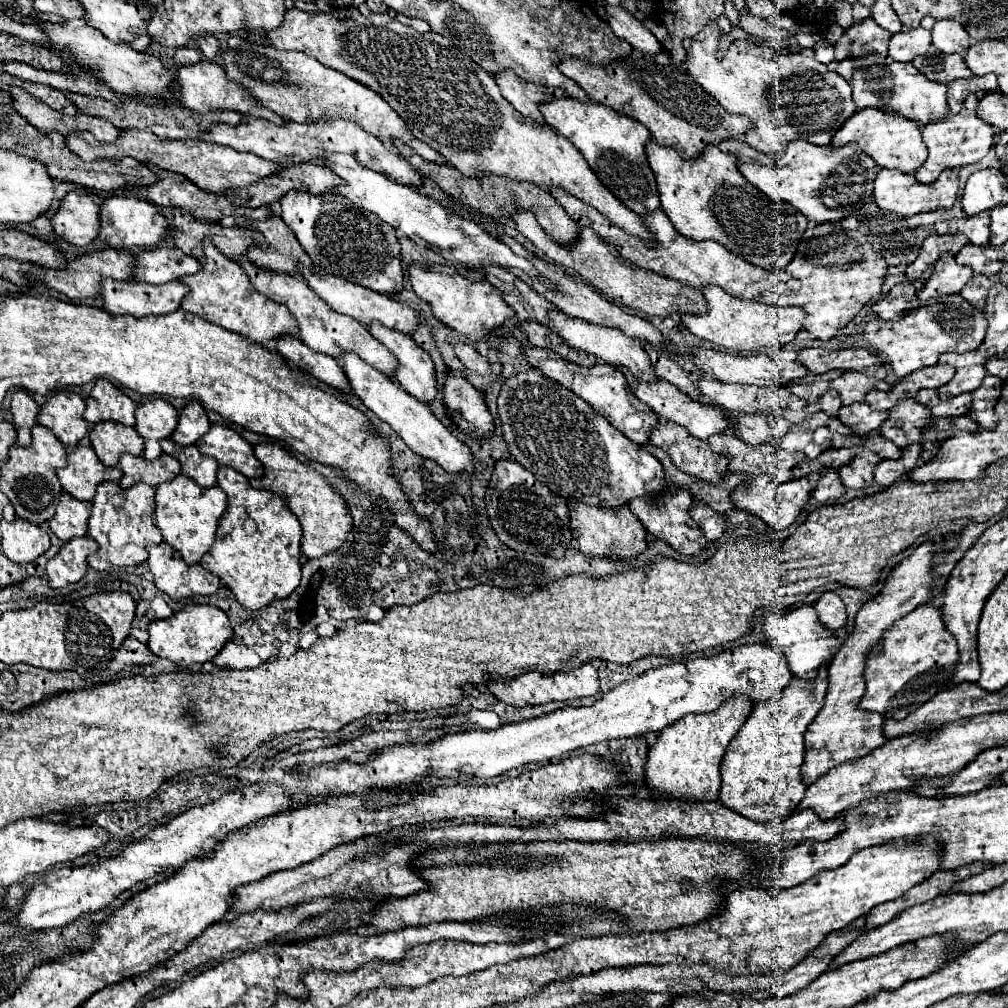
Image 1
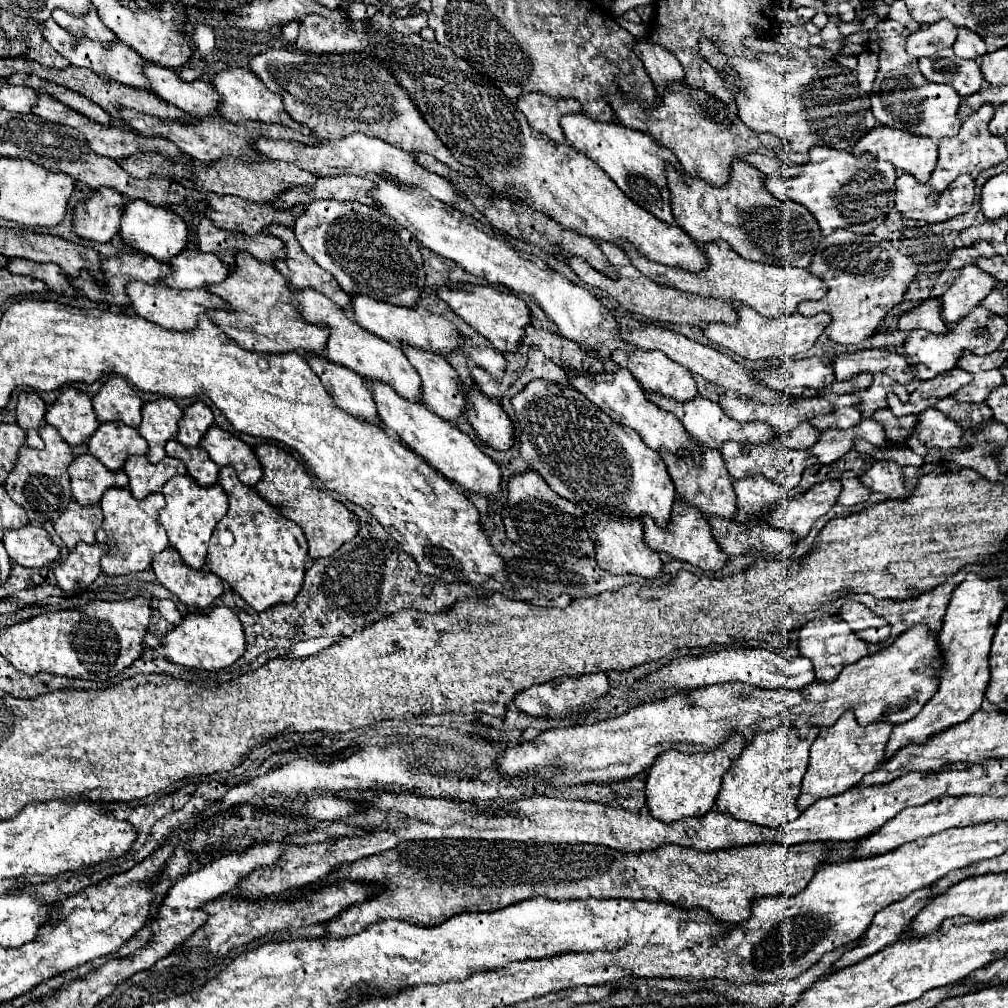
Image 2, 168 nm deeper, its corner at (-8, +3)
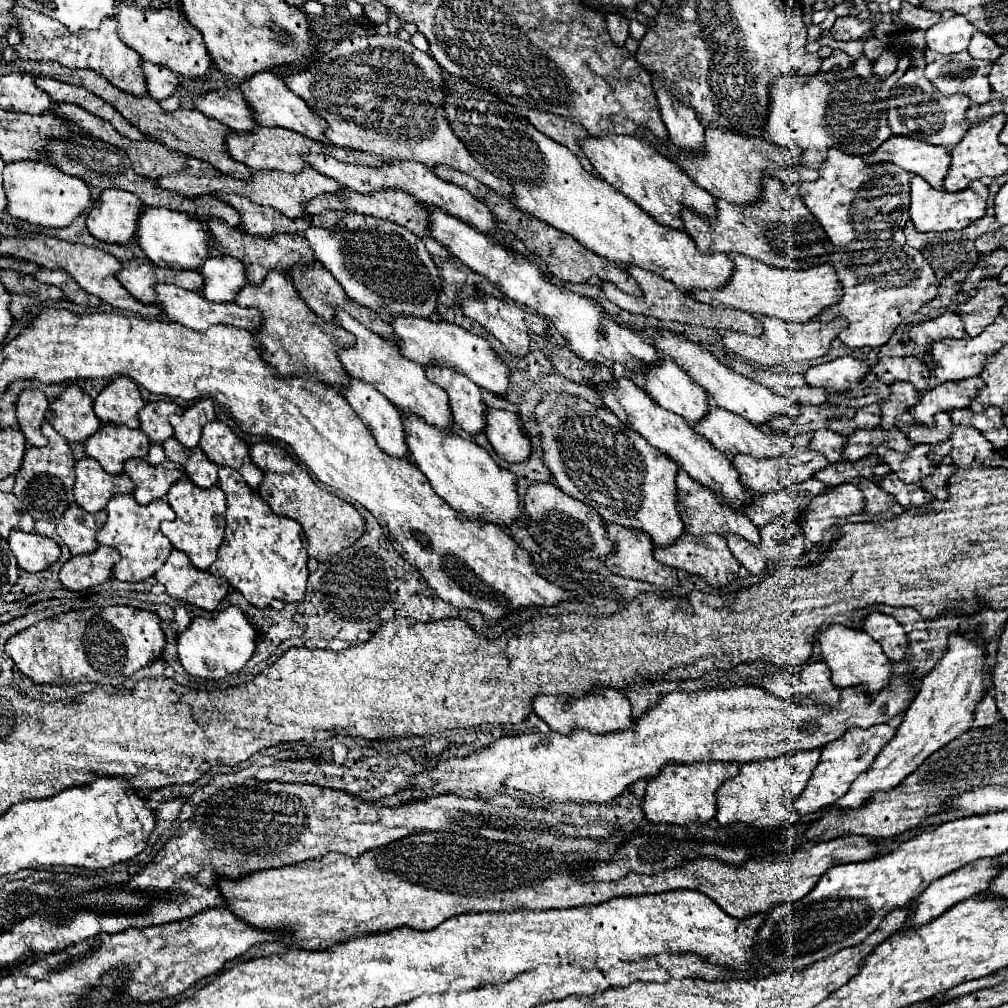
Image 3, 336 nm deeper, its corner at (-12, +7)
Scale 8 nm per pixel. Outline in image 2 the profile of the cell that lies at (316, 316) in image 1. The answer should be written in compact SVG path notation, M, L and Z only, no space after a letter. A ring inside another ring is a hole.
M303 289L303 293L295 291L293 297L299 301L299 309L309 323L327 325L331 329L327 349L325 349L325 357L329 361L343 365L351 371L357 371L357 375L361 375L367 381L387 383L407 401L413 401L413 403L421 401L421 377L415 371L415 367L409 363L409 359L405 357L399 345L391 345L383 339L377 339L377 335L371 335L369 331L353 323L333 301L329 301L323 293L317 293L315 289Z

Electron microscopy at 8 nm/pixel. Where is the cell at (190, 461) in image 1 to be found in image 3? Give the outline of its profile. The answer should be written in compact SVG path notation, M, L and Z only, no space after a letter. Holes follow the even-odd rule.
M175 437L167 439L163 443L163 449L165 449L165 455L169 461L175 461L179 465L185 467L185 473L187 477L201 489L209 489L217 483L217 471L219 471L219 465L209 461L203 453L201 447L183 447Z

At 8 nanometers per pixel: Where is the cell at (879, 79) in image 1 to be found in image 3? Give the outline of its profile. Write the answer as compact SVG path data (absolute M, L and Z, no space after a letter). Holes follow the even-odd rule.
M941 95L939 99L931 99L925 103L917 105L907 105L907 107L895 107L887 111L889 127L893 135L907 135L907 137L917 137L925 143L935 143L945 149L951 149L961 141L961 137L967 133L971 127L969 121L965 121L965 111L969 109L971 101L967 95Z

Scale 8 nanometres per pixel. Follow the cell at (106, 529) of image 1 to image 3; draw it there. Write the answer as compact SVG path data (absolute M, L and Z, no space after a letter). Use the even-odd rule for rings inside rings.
M113 495L105 509L109 517L107 523L97 531L97 541L101 545L115 547L121 555L121 561L113 567L113 575L119 581L143 581L155 575L173 549L169 539L161 533L159 525L165 519L173 519L175 511L167 505L165 499L151 501L149 505L139 505L133 495Z

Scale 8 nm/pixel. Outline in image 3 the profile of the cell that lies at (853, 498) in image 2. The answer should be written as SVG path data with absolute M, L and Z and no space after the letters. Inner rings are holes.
M861 479L859 481L859 489L863 491L865 497L865 509L871 513L879 513L879 511L887 511L893 505L893 497L887 495L885 491L881 491L879 487L875 487L873 483Z

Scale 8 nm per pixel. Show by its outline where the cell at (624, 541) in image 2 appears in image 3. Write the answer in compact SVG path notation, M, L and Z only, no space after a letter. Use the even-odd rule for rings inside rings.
M605 523L607 529L607 537L613 543L613 551L611 555L605 557L605 565L609 567L609 571L623 575L623 577L631 577L631 579L641 579L641 581L649 581L655 587L659 587L661 591L671 591L673 587L677 587L679 579L677 579L677 569L659 563L653 557L653 541L647 533L631 529L631 527L623 527L617 523Z

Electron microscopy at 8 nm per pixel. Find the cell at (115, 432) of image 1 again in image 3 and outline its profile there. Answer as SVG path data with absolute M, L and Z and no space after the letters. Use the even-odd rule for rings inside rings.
M103 423L101 429L85 441L85 453L99 461L107 473L119 475L127 459L147 457L149 437L141 429Z

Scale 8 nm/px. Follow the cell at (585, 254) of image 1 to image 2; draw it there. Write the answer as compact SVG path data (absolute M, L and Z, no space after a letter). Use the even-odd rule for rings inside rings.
M605 241L599 247L605 253L607 261L617 269L617 273L619 273L617 281L597 273L587 261L581 261L579 257L567 257L567 263L583 283L609 293L625 311L637 313L637 315L643 315L643 317L649 317L649 319L665 321L665 323L681 323L681 325L697 325L697 327L705 327L709 323L727 323L727 325L737 323L737 313L733 309L733 303L725 301L725 299L699 297L699 295L691 295L691 293L683 293L683 291L659 285L659 283L647 279L641 271L637 271L623 249L619 249L611 243L605 243Z

